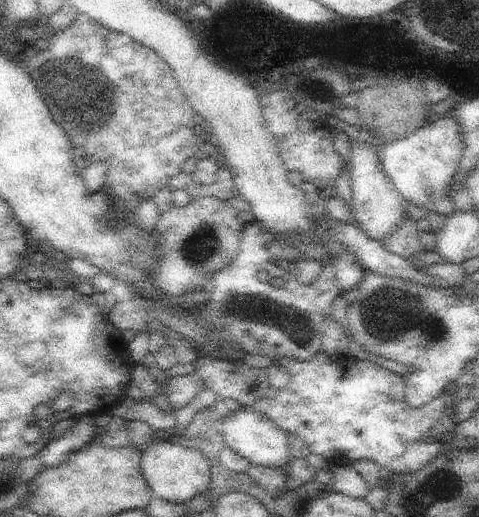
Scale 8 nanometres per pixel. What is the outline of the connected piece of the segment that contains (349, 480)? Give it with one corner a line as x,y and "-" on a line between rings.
329,464
331,479
329,487
335,492
353,497
365,498
371,491
372,486
350,465
343,467
341,465
333,466

